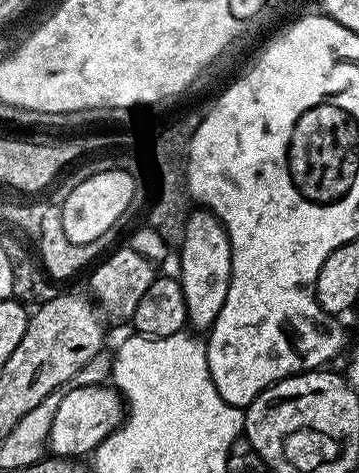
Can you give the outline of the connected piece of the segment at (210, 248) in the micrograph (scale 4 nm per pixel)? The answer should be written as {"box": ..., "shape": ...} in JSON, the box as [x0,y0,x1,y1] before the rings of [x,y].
{"box":[177,208,231,331],"shape":[[[206,208],[192,209],[185,226],[185,236],[178,250],[179,271],[177,271],[177,277],[185,292],[188,323],[192,327],[195,325],[196,331],[210,331],[225,304],[225,296],[229,292],[231,241],[227,235],[227,229],[223,227],[221,219],[211,210]]]}

